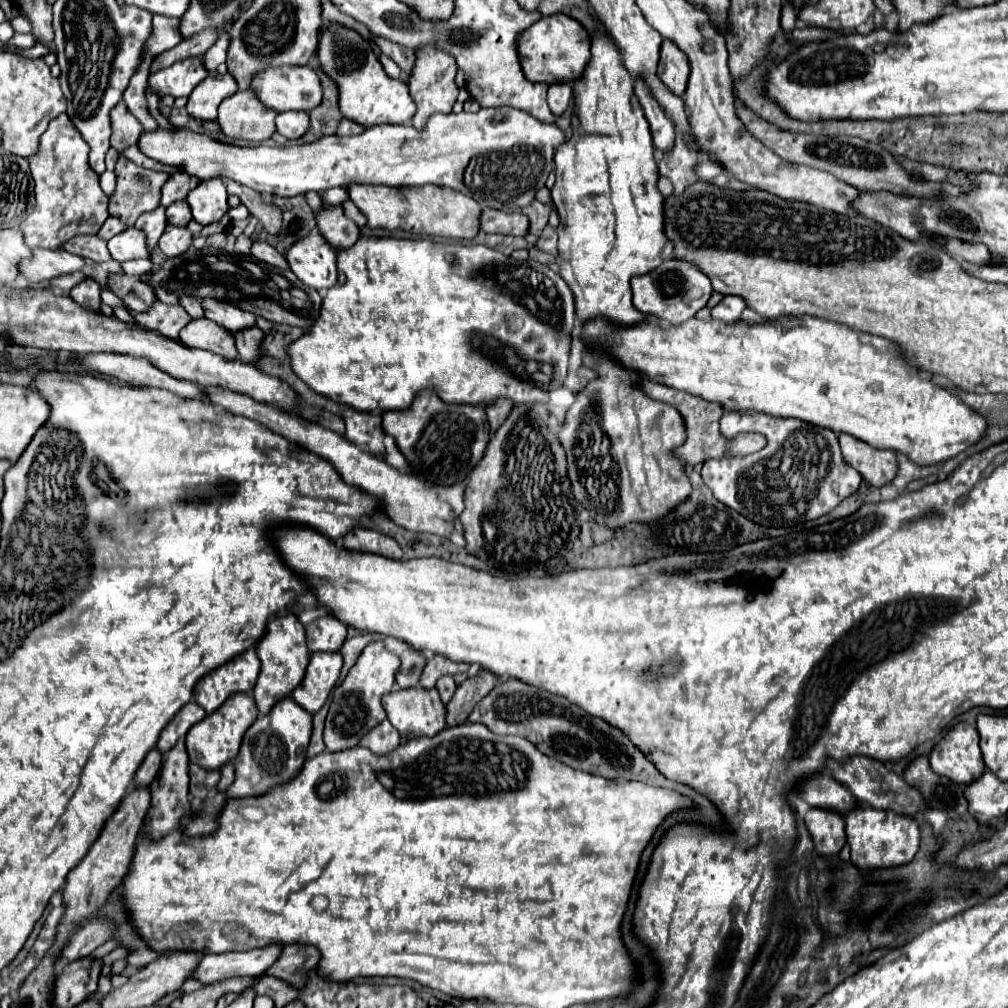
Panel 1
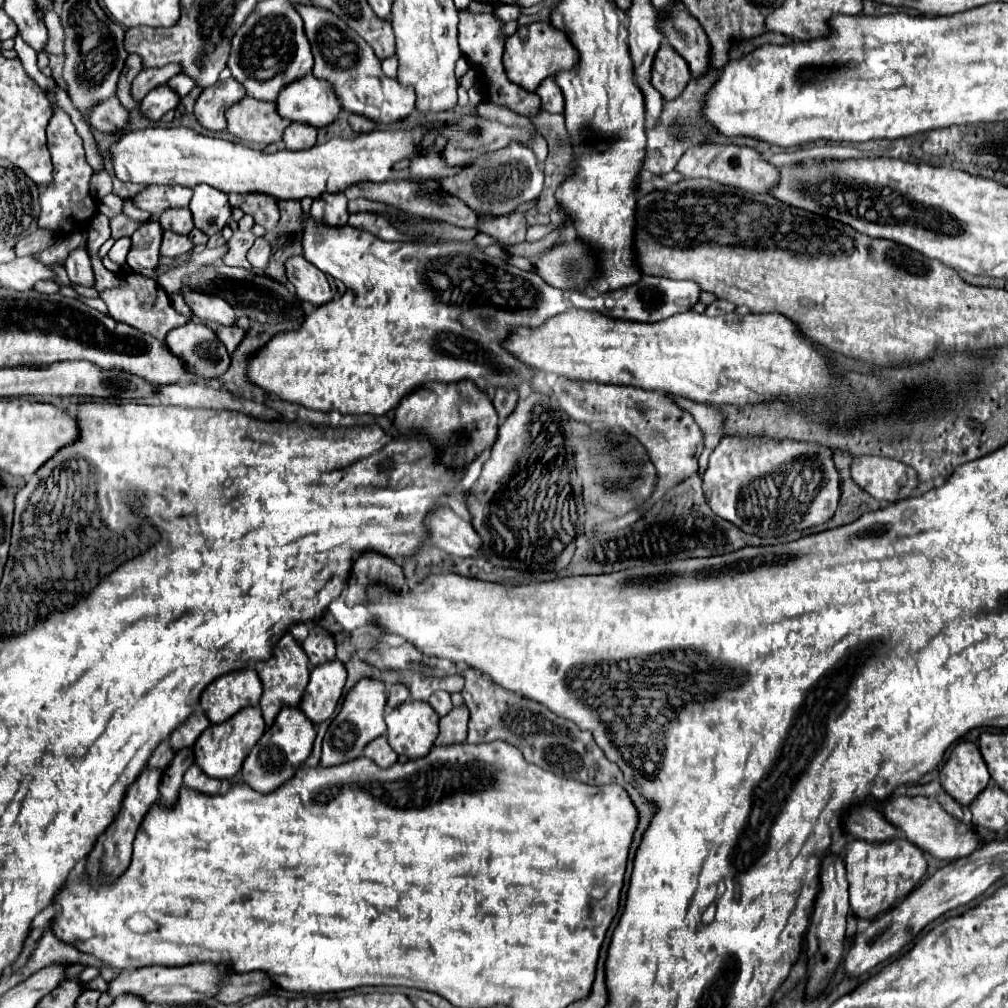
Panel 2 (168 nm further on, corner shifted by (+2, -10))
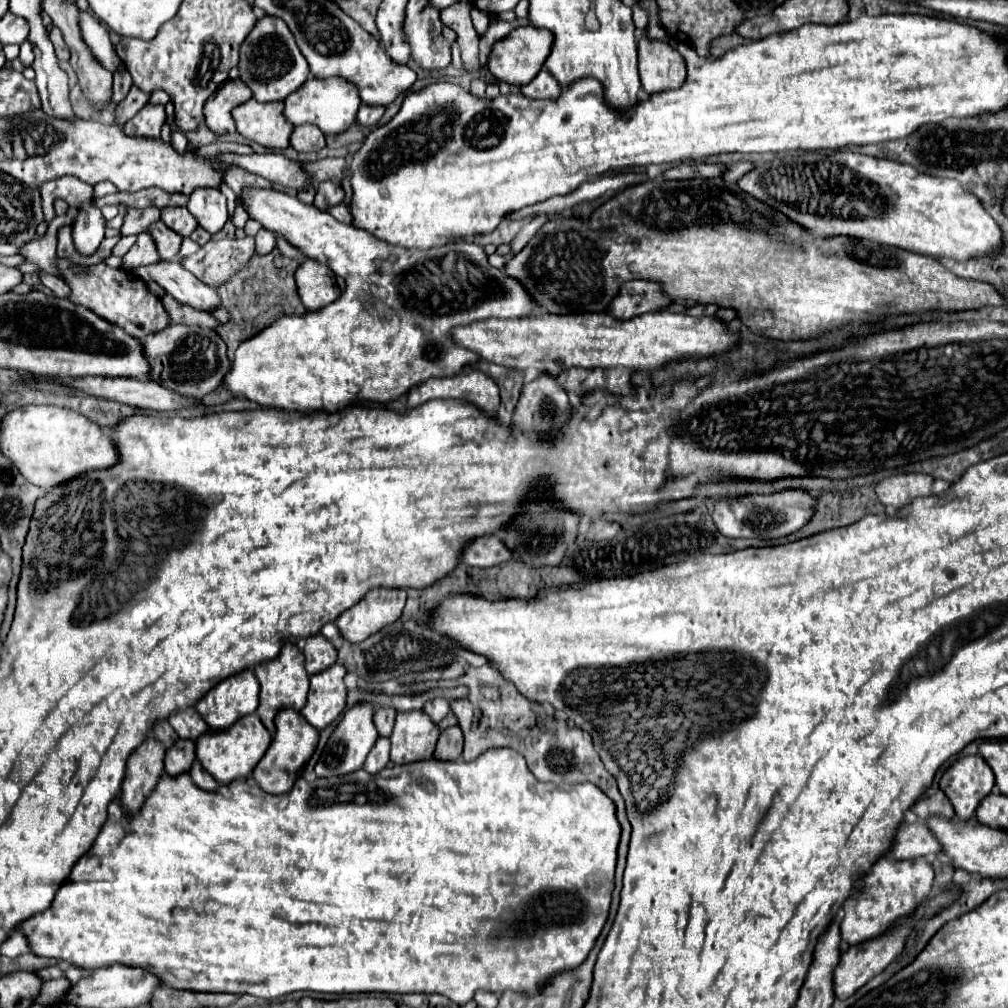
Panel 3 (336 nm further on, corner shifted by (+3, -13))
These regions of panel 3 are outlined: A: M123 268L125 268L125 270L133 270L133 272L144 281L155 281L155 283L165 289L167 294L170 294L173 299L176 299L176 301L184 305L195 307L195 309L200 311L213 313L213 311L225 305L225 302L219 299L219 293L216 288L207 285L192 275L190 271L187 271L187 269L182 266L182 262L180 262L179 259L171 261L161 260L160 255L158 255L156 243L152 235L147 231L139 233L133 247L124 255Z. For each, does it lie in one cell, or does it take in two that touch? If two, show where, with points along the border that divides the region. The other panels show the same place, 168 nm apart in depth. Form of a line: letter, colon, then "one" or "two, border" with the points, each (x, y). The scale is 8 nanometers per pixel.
A: two, border (161, 260), (153, 264), (142, 265), (133, 270)

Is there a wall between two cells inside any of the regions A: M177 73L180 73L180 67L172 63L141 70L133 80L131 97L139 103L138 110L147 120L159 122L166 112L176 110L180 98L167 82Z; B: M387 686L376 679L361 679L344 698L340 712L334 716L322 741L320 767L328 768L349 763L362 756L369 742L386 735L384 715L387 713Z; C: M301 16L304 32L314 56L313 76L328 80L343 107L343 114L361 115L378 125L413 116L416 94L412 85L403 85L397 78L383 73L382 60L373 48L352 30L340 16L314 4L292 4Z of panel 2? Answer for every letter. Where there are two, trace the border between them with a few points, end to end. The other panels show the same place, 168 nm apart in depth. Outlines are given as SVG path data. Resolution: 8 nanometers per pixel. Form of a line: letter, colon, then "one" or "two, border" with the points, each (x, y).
A: two, border (166, 83), (155, 87), (139, 103)
B: one
C: one

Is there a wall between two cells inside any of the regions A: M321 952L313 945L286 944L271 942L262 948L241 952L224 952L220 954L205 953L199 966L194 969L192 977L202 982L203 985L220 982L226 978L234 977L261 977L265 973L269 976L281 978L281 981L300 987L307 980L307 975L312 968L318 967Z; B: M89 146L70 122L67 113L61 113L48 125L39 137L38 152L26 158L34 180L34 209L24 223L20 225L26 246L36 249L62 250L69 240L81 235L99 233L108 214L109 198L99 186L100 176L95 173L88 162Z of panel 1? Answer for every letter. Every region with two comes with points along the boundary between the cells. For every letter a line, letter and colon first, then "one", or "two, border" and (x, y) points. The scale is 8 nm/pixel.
A: two, border (284, 945), (280, 955), (266, 972)
B: one

